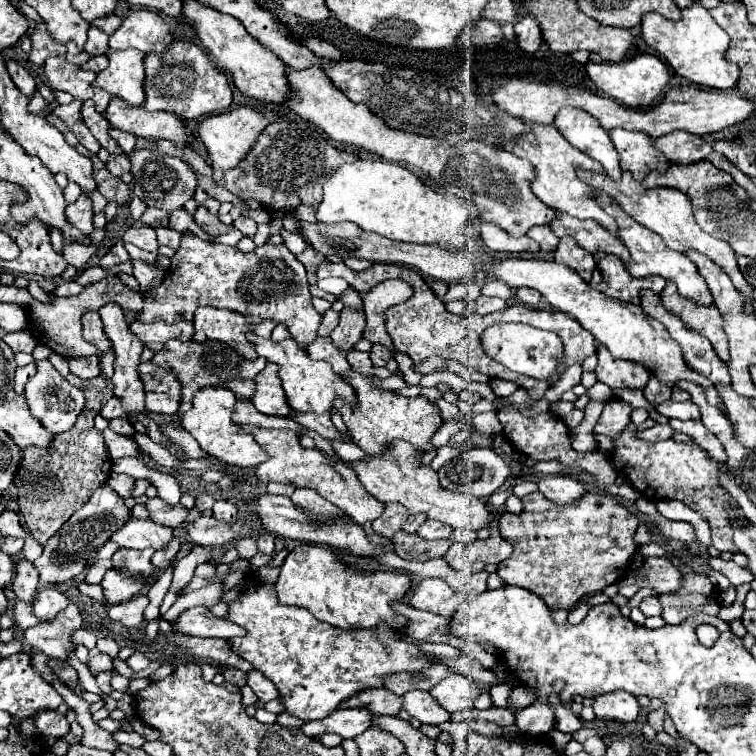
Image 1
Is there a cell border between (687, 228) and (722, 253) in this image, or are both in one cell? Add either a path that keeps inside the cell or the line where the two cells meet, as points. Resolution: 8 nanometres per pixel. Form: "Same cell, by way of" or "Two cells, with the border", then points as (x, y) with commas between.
Same cell, by way of (703, 241)

